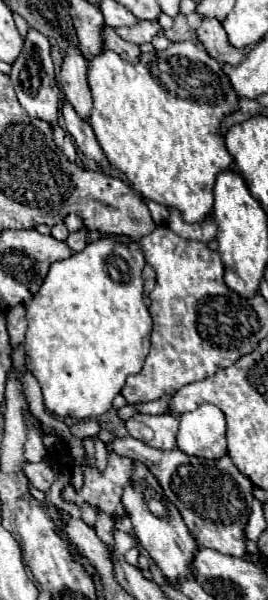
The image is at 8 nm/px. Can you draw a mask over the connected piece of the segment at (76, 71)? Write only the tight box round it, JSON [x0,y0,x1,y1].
[59,46,93,118]

